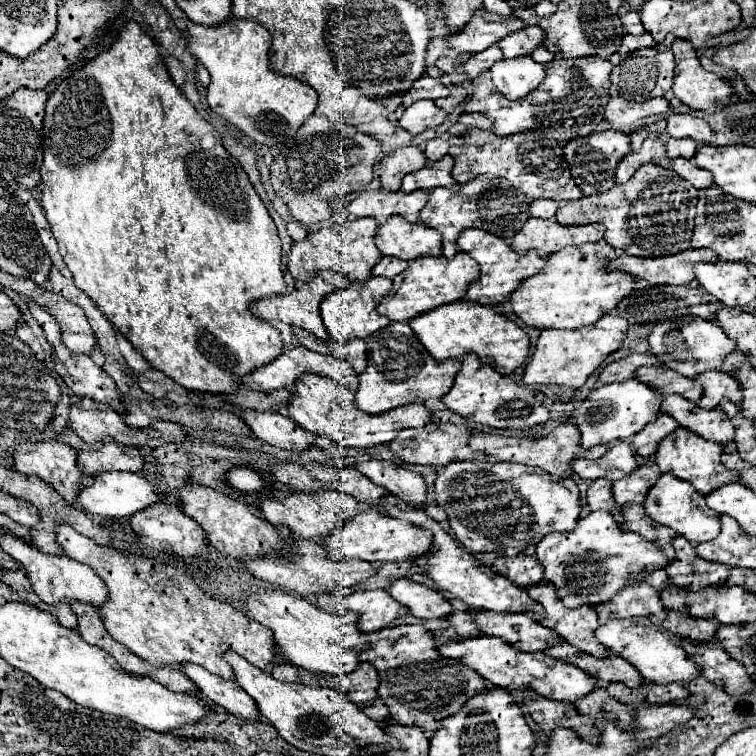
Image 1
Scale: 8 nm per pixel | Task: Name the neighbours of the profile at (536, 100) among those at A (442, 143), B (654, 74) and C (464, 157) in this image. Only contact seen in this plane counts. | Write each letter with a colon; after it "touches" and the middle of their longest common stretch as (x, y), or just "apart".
A: apart
B: touches (609, 75)
C: touches (510, 134)

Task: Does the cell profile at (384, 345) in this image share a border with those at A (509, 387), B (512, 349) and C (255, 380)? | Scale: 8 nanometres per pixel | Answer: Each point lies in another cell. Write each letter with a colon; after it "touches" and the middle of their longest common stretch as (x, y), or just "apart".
A: touches (453, 382)
B: touches (426, 349)
C: touches (357, 382)

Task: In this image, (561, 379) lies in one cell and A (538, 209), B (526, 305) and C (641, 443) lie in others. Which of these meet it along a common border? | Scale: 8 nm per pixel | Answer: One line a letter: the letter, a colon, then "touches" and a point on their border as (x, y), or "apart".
A: apart
B: touches (575, 328)
C: apart

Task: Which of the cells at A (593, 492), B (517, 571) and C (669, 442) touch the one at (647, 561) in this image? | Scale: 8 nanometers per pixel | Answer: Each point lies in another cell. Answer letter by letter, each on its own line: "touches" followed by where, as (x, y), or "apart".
A: touches (602, 509)
B: touches (542, 568)
C: apart

